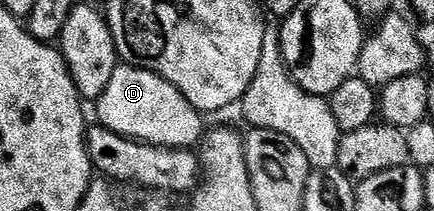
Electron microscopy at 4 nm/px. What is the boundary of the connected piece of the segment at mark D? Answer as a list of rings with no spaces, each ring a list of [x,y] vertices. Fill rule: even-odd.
[[[117,64],[114,79],[110,79],[110,87],[102,91],[100,100],[95,102],[94,109],[100,116],[97,117],[99,124],[105,125],[110,131],[151,145],[165,145],[171,149],[192,149],[201,144],[206,132],[205,118],[176,90],[175,84],[167,81],[159,72],[139,65]]]

